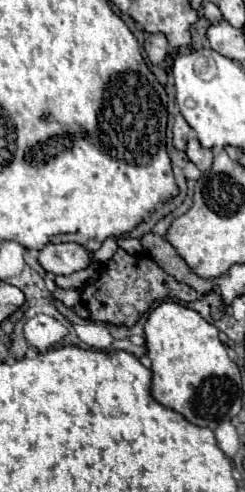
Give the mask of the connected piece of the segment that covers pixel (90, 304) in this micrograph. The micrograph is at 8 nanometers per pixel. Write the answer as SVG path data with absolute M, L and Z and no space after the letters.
M119 248L115 256L107 262L107 270L95 282L81 290L81 298L91 312L91 320L133 326L155 300L177 298L179 302L195 302L203 298L203 294L195 292L183 282L177 282L147 254L127 254Z

